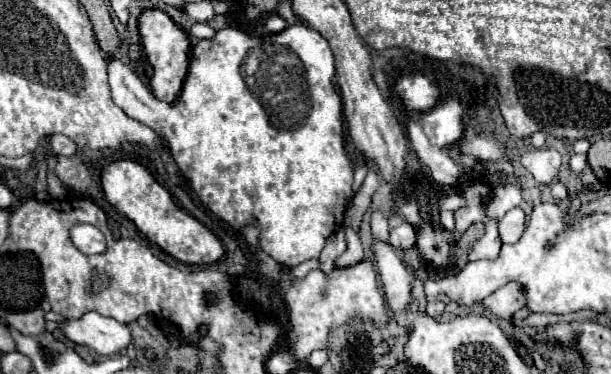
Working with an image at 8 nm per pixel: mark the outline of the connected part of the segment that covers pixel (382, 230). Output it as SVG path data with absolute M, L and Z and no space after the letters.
M376 211L376 213L372 215L370 225L372 225L374 233L376 233L376 235L380 235L380 239L384 239L384 241L388 243L388 219L386 219L380 211Z

